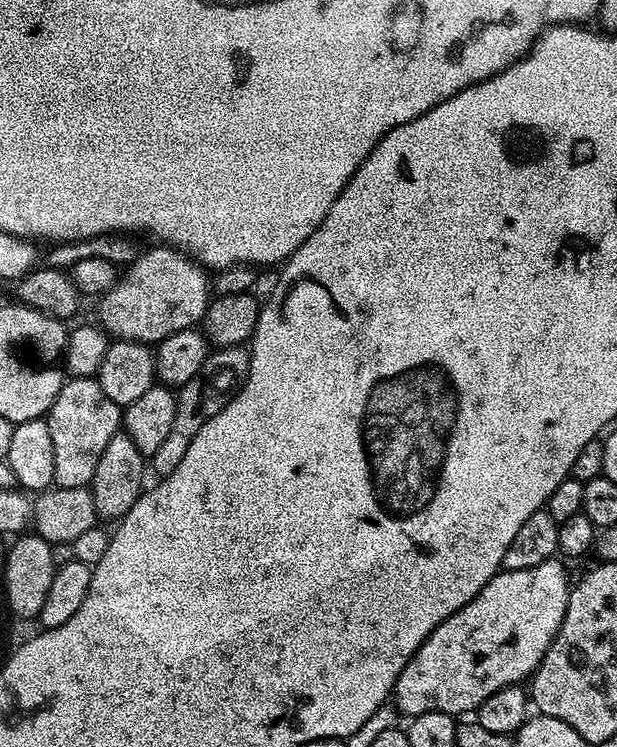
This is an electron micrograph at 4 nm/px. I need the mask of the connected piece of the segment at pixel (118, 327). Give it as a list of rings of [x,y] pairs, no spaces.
[[[171,246],[154,247],[145,256],[144,253],[137,255],[119,273],[116,283],[99,297],[98,324],[109,337],[156,346],[168,335],[203,321],[210,303],[209,273],[183,251]]]

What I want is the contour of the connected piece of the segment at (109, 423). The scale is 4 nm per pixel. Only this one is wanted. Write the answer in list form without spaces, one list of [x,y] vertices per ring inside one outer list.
[[[68,378],[65,381],[64,385],[59,385],[52,407],[46,413],[50,426],[50,438],[54,441],[54,481],[62,488],[88,488],[94,478],[94,470],[98,470],[98,458],[102,458],[102,450],[106,450],[106,442],[110,442],[110,438],[117,435],[118,429],[121,427],[122,408],[121,405],[110,402],[110,398],[106,398],[106,394],[102,394],[100,383],[95,378]]]

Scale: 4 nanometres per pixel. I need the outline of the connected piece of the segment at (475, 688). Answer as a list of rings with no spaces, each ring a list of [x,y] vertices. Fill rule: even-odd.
[[[553,558],[513,572],[501,570],[469,604],[450,614],[402,670],[394,689],[395,707],[408,718],[427,712],[471,713],[490,694],[527,681],[566,614],[570,579],[558,561]]]

